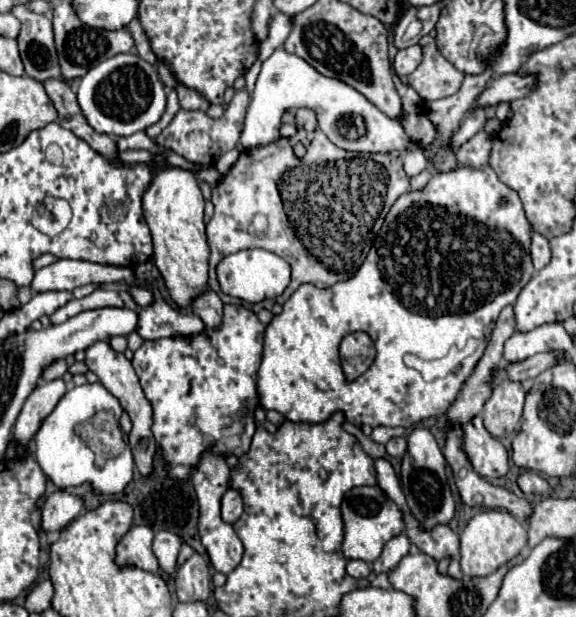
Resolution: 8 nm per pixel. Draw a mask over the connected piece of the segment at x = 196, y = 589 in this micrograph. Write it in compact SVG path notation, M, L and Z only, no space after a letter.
M192 553L192 557L182 567L178 567L174 583L180 601L206 601L210 595L208 563L198 553Z

